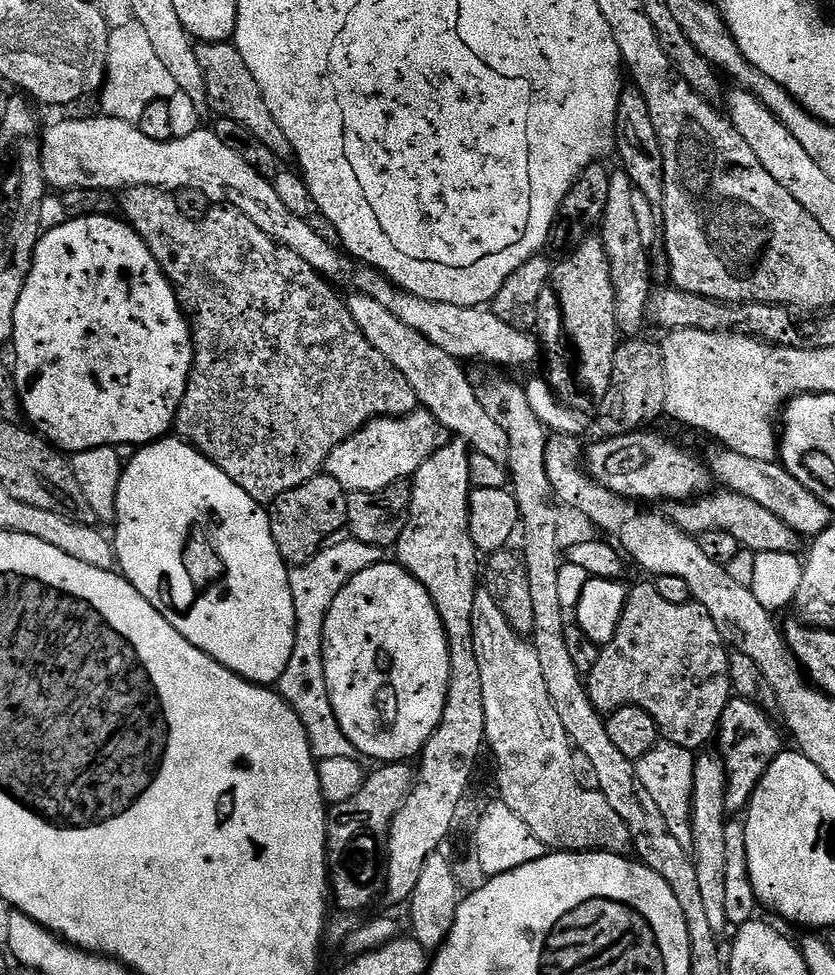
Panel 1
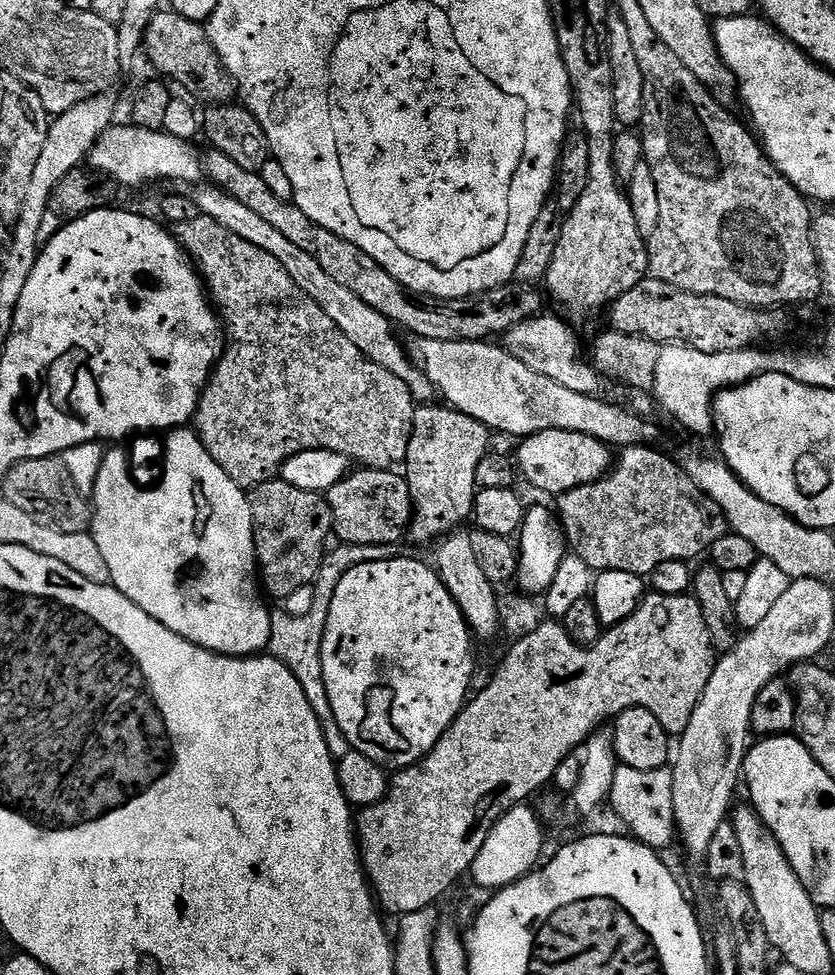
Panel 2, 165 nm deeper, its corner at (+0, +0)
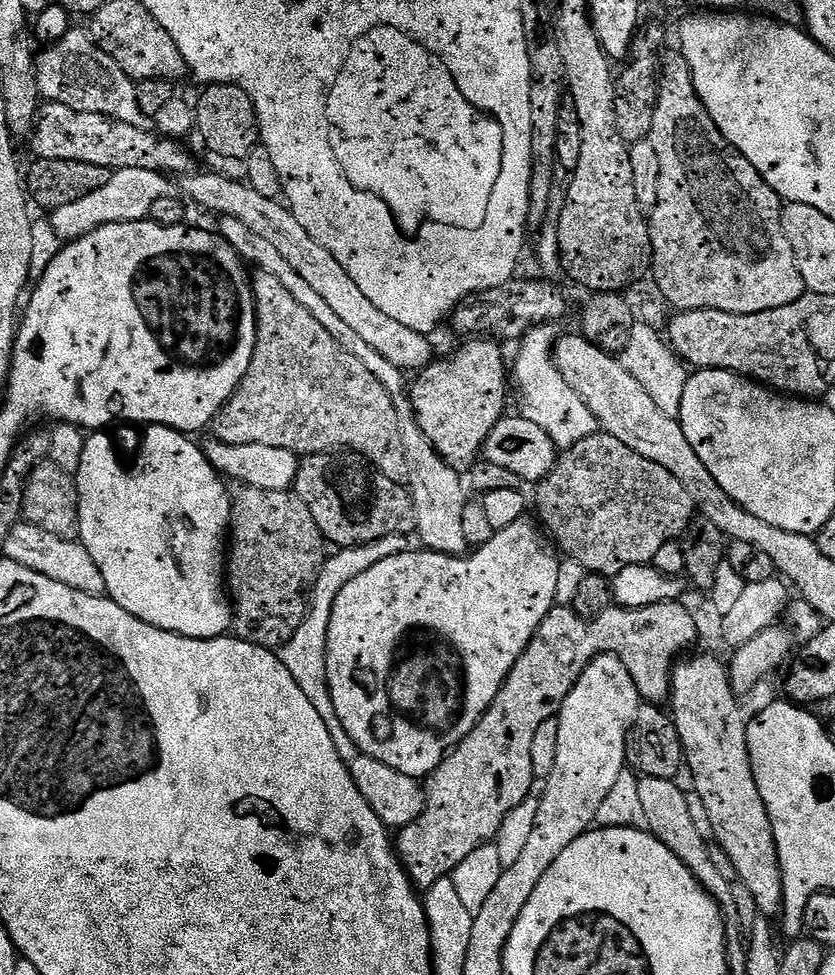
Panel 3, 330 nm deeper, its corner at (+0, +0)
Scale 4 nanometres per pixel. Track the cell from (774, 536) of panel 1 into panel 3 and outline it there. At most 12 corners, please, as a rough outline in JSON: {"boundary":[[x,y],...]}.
{"boundary":[[603,430],[534,496],[559,551],[609,578],[698,512],[670,470]]}

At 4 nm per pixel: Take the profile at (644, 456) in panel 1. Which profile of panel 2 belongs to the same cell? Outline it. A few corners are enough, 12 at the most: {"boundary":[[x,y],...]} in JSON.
{"boundary":[[542,430],[519,441],[518,472],[559,498],[608,475],[598,438]]}

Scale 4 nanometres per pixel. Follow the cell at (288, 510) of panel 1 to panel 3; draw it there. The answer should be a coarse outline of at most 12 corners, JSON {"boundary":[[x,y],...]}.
{"boundary":[[231,489],[234,632],[280,649],[326,541],[295,491]]}

